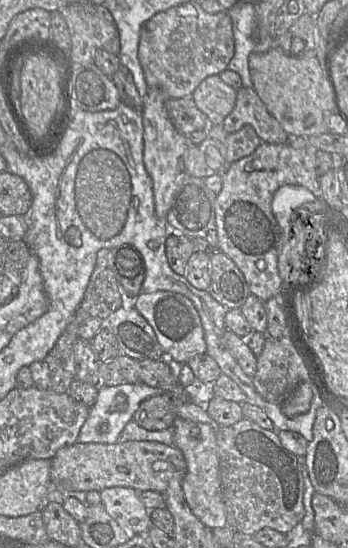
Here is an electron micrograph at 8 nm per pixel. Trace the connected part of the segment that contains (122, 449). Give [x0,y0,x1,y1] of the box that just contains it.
[51,441,187,493]

